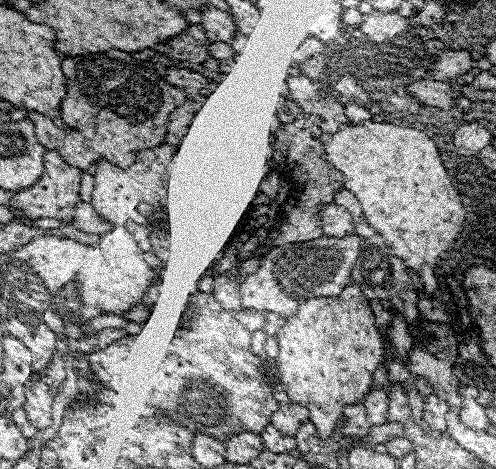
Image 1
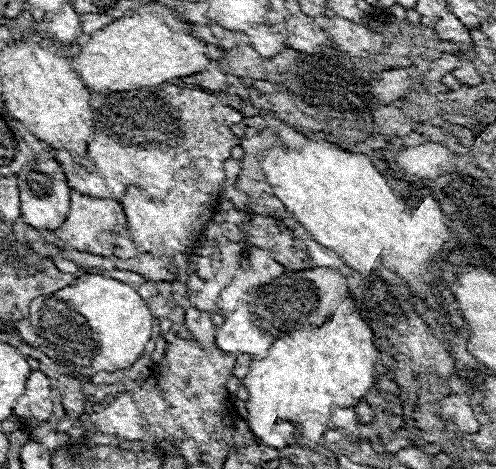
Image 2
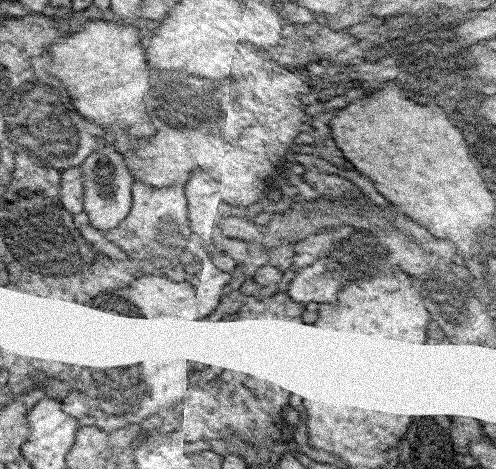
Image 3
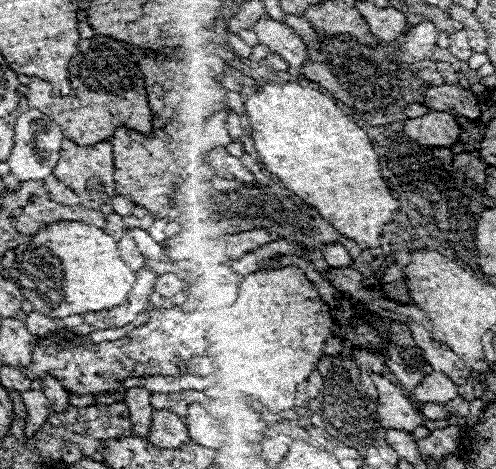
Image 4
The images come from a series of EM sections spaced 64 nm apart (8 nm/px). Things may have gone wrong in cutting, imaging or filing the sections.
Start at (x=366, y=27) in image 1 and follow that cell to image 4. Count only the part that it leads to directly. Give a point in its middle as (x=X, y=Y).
(x=386, y=24)

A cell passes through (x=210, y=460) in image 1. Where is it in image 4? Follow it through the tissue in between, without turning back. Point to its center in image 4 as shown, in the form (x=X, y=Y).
(x=137, y=400)

